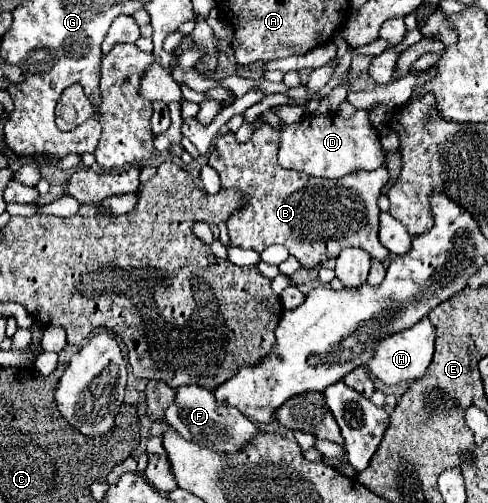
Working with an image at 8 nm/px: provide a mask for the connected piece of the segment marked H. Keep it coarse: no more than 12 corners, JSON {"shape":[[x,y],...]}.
{"shape":[[424,317],[382,339],[370,373],[386,385],[414,383],[434,355]]}

